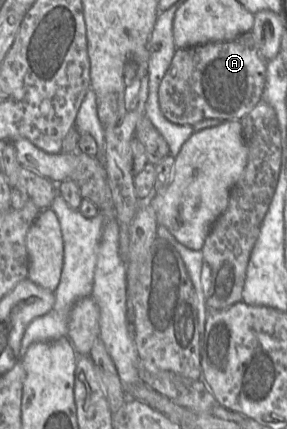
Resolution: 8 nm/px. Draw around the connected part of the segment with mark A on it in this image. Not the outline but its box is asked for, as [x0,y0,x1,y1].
[158,32,267,125]

